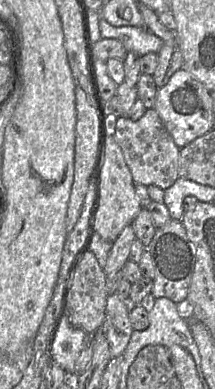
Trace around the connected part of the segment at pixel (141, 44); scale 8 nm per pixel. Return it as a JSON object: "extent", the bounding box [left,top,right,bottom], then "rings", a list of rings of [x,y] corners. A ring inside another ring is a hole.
{"extent":[99,16,165,56],"rings":[[[102,16],[99,20],[99,29],[102,38],[119,40],[128,52],[135,52],[139,56],[147,53],[158,53],[165,42],[148,29],[132,26],[115,27],[109,24]]]}

